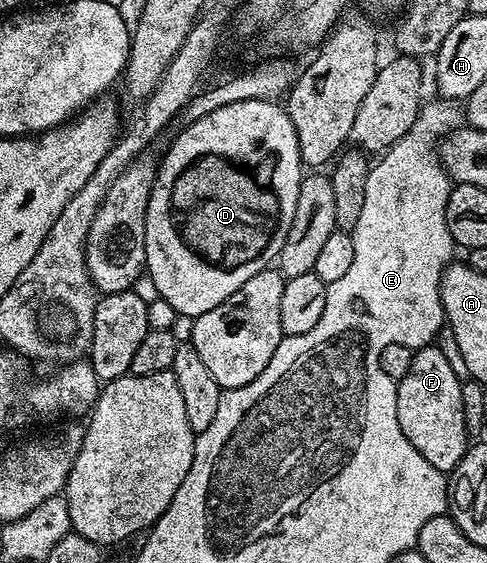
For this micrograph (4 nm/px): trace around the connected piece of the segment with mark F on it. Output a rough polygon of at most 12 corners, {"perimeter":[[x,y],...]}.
{"perimeter":[[435,344],[397,383],[403,436],[446,472],[471,445],[461,384]]}

